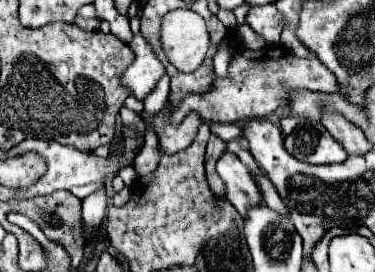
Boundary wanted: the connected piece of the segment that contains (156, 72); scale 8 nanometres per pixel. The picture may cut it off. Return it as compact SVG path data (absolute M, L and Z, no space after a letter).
M135 35L129 47L135 51L135 61L125 69L119 81L125 89L131 91L135 99L143 101L155 89L159 77L165 73L165 67L159 63L153 49L141 35Z

